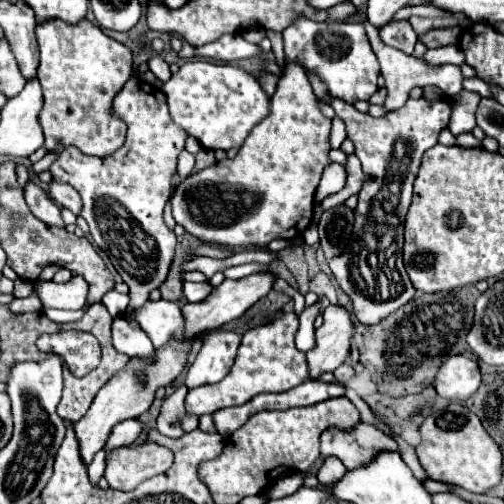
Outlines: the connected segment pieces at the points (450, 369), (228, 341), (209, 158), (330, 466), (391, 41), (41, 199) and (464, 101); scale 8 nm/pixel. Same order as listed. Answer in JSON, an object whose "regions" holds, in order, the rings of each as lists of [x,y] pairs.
{"regions":[[[[465,355],[449,357],[435,377],[435,391],[449,401],[465,401],[481,385],[479,363]]],[[[209,331],[203,335],[203,347],[185,375],[185,387],[195,389],[221,381],[237,355],[239,337],[233,331]]],[[[201,151],[201,153],[197,153],[197,165],[195,165],[193,173],[197,173],[197,171],[203,171],[205,167],[209,167],[209,165],[213,165],[213,163],[215,163],[213,151]]],[[[331,457],[331,459],[327,459],[325,465],[319,469],[317,479],[319,479],[323,485],[329,485],[329,483],[335,483],[337,479],[341,479],[341,475],[345,475],[345,471],[347,471],[347,469],[343,467],[343,463],[341,463],[339,459]]],[[[395,21],[395,23],[387,23],[385,27],[379,29],[379,37],[385,45],[395,47],[407,55],[413,53],[413,47],[417,43],[417,33],[413,31],[409,21]]],[[[27,183],[25,187],[25,201],[31,209],[31,213],[41,219],[49,227],[65,227],[59,207],[49,199],[49,195],[37,185],[37,183]]],[[[461,91],[457,97],[451,99],[453,115],[451,115],[449,131],[455,137],[461,133],[469,133],[477,125],[475,123],[475,111],[477,111],[479,101],[481,101],[481,97],[473,91]]]]}

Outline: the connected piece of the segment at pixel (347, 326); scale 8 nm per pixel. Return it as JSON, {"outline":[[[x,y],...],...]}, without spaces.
{"outline":[[[329,305],[323,311],[325,323],[315,331],[315,347],[305,353],[309,377],[319,379],[327,371],[335,371],[349,355],[353,337],[351,313],[339,305]]]}

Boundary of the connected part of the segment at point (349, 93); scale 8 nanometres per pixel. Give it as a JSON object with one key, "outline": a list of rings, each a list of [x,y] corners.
{"outline":[[[297,19],[291,27],[283,31],[285,43],[285,61],[299,63],[307,73],[317,73],[317,77],[327,85],[329,97],[321,99],[329,103],[329,99],[341,99],[345,103],[355,103],[359,99],[367,101],[377,91],[377,57],[373,55],[365,27],[355,21],[309,21]]]}

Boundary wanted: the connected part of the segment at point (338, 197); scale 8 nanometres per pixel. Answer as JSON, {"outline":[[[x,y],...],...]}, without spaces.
{"outline":[[[349,155],[349,157],[347,157],[347,183],[345,183],[345,187],[343,187],[339,193],[327,197],[327,199],[323,201],[323,205],[315,209],[315,219],[319,219],[319,215],[321,215],[325,209],[343,205],[351,195],[359,195],[365,179],[367,179],[367,175],[363,173],[359,159],[355,157],[355,155]]]}

